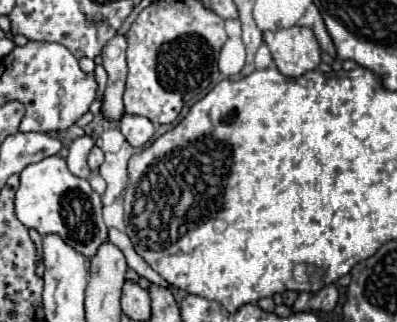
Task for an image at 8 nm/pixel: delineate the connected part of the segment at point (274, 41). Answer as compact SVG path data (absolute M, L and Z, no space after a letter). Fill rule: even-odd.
M288 27L266 31L264 41L276 67L286 77L300 77L320 65L320 45L308 27Z

